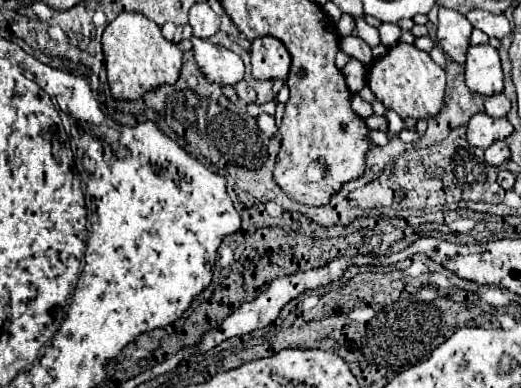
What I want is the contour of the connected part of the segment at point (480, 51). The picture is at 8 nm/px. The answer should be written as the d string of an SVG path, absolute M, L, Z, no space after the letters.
M475 45L467 51L465 81L471 91L483 97L503 91L503 71L499 53L491 45Z

